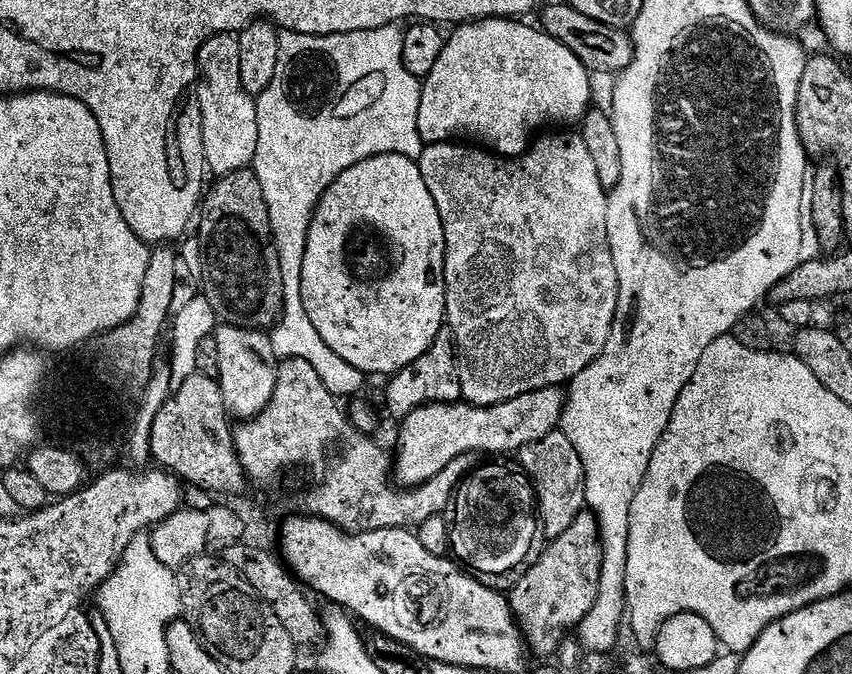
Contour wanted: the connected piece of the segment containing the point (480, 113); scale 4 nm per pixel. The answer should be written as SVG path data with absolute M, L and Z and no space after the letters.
M493 18L491 20L474 20L469 23L459 25L459 27L457 27L455 31L453 31L456 33L454 33L453 36L449 35L447 39L445 39L444 49L442 50L442 54L438 54L438 63L434 66L434 70L430 70L430 74L428 76L423 77L422 87L420 90L420 105L418 106L418 134L420 135L421 138L424 139L425 145L446 144L446 143L455 141L457 138L467 138L469 141L475 142L477 145L483 146L485 149L487 149L487 151L495 155L515 158L517 156L524 155L524 153L528 151L530 147L530 141L541 130L547 129L549 126L576 126L576 125L579 125L581 121L583 121L585 114L590 111L591 104L588 104L588 103L590 103L592 100L593 77L590 75L588 68L578 58L574 58L574 54L570 54L570 50L566 46L562 46L562 42L558 42L554 38L550 38L539 27L533 26L533 28L531 28L530 25L524 24L524 23L528 23L528 22L521 22L519 19L516 19L516 18Z

